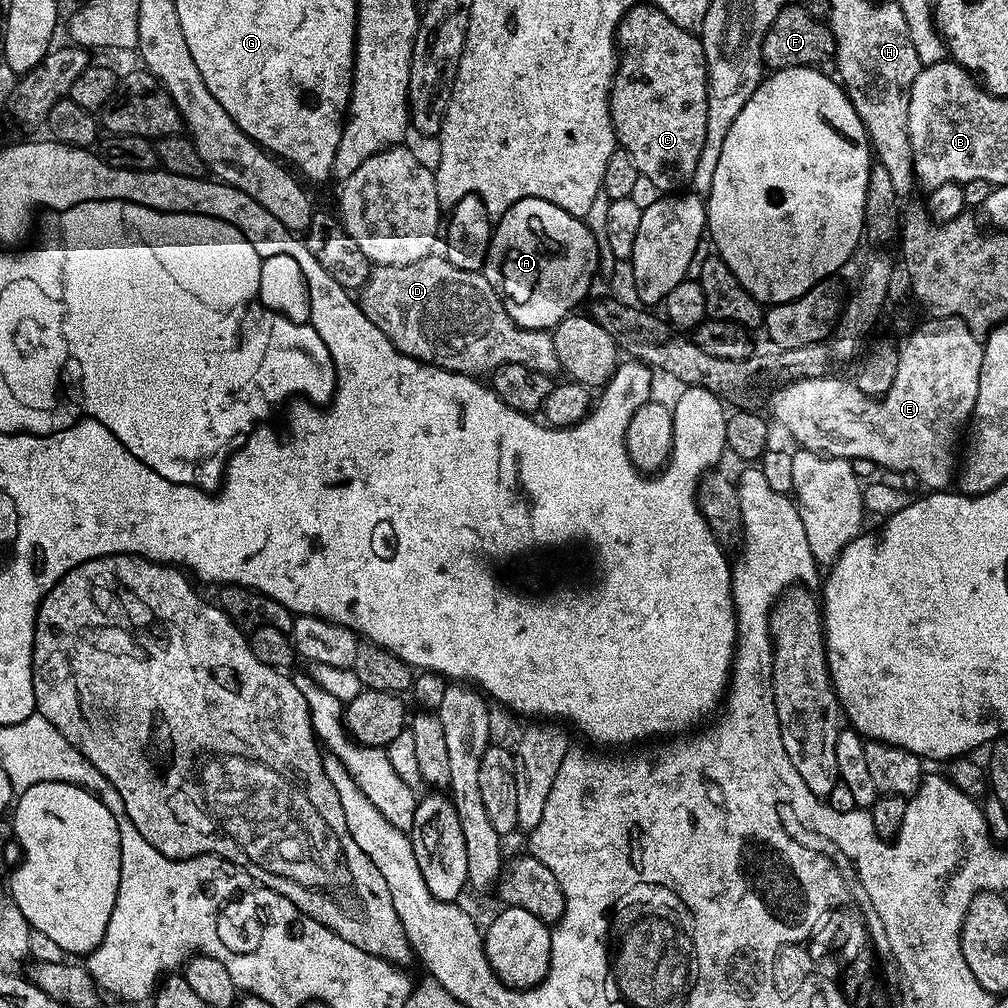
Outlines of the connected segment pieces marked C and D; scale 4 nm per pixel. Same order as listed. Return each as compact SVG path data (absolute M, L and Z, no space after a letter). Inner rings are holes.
M638 2L620 19L616 28L616 46L618 63L608 105L617 145L630 154L639 175L650 178L661 193L675 193L691 181L698 166L698 154L702 154L706 142L708 63L700 37L696 32L687 32L682 26L670 22L670 18L651 3Z
M431 254L410 265L375 265L368 275L368 281L358 289L358 303L362 314L366 314L366 318L370 318L370 322L374 322L374 326L378 326L378 330L390 338L399 352L421 360L423 364L474 377L484 374L480 372L491 374L504 364L526 366L551 377L561 371L551 331L519 328L510 314L506 314L500 295L490 286L485 276L478 272L458 270L458 266L451 264L443 255Z

